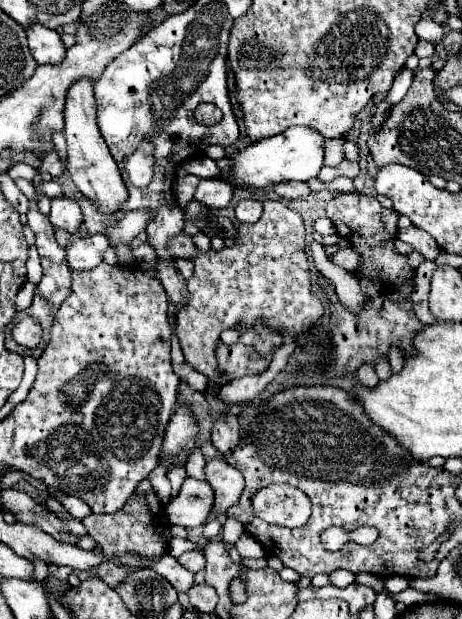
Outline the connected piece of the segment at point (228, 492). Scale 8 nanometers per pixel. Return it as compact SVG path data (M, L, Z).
M215 457L205 463L205 475L215 493L213 513L225 515L229 505L237 503L243 493L243 475L241 471L227 461L225 457Z

